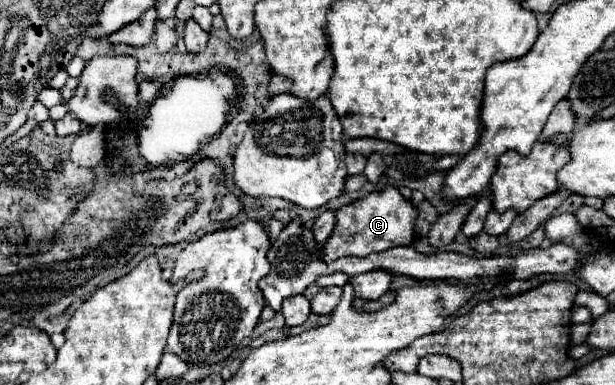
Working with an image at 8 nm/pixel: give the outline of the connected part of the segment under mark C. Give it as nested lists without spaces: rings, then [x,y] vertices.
[[[386,187],[380,193],[340,207],[336,213],[336,227],[324,245],[324,261],[332,263],[340,257],[366,257],[398,245],[410,245],[414,239],[414,221],[418,217],[416,207],[406,201],[396,187]]]

